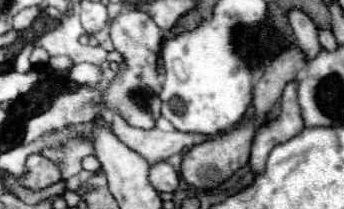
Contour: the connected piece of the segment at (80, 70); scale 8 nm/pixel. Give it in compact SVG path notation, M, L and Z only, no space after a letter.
M74 64L70 68L70 80L76 82L76 84L96 84L100 80L100 66L94 66L94 64Z

